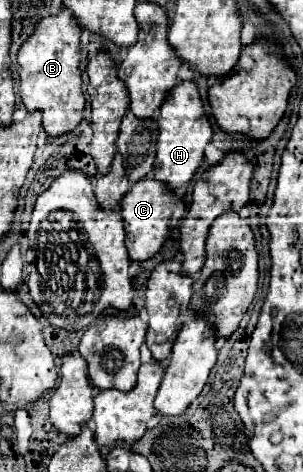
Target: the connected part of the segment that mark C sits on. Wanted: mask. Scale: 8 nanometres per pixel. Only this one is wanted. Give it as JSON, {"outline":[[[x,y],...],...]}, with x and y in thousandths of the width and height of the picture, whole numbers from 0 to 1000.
{"outline":[[[472,377],[465,386],[446,386],[439,398],[399,424],[399,453],[419,492],[413,521],[426,530],[432,551],[485,551],[512,542],[531,530],[558,492],[591,479],[591,466],[611,458],[611,445],[617,445],[611,424],[597,424],[578,411],[578,403],[564,403],[551,390],[538,394],[538,386],[498,377]]]}

